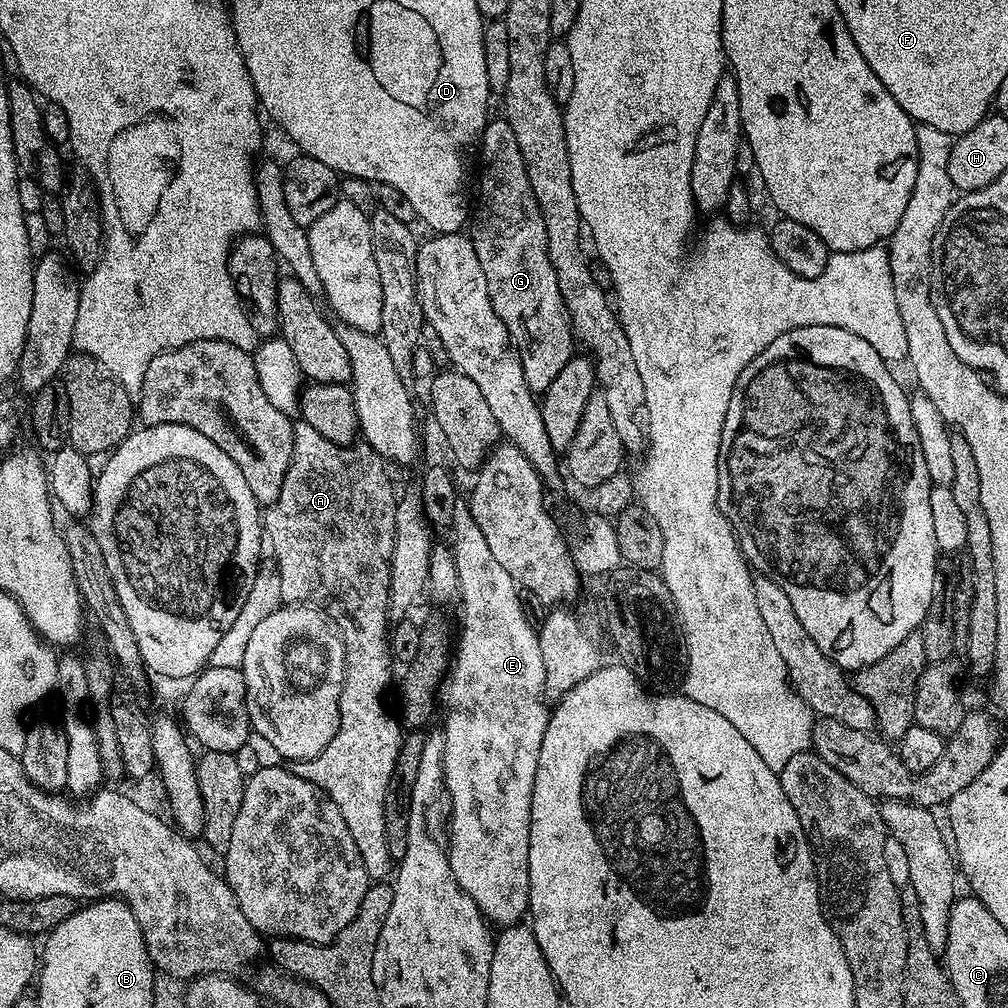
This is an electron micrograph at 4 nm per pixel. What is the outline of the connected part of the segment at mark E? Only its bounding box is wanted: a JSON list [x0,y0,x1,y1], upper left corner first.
[442,498,550,929]

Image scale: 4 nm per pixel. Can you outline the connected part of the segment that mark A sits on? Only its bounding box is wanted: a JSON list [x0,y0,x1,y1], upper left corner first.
[262,422,402,882]

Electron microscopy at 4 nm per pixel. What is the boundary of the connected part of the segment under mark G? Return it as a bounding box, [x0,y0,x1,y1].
[470,119,576,394]

